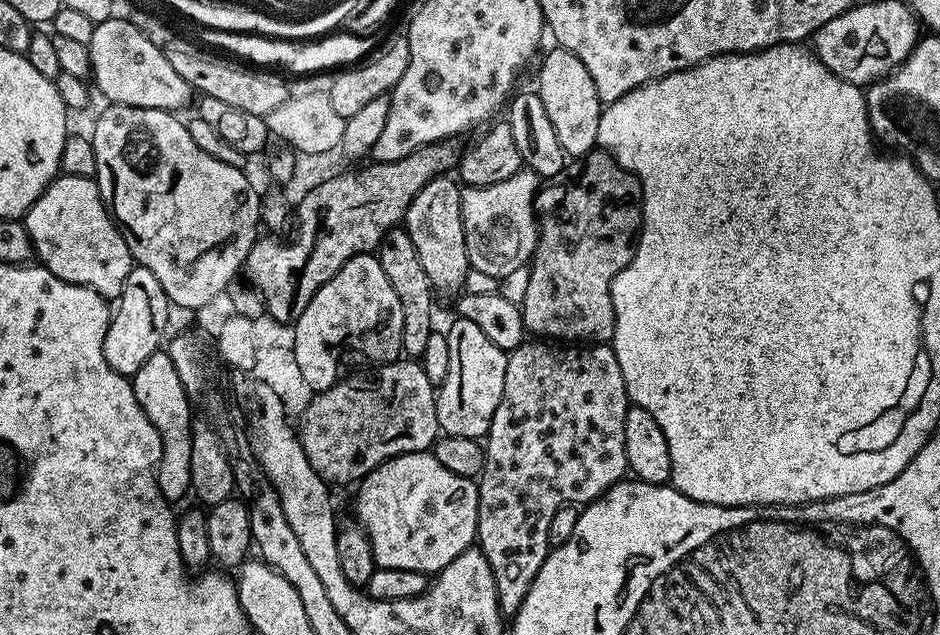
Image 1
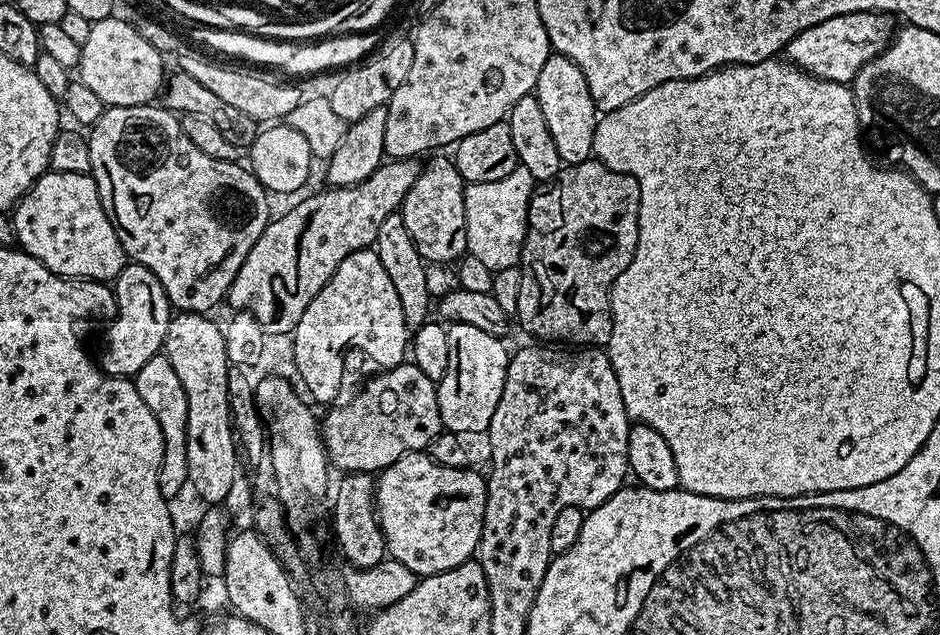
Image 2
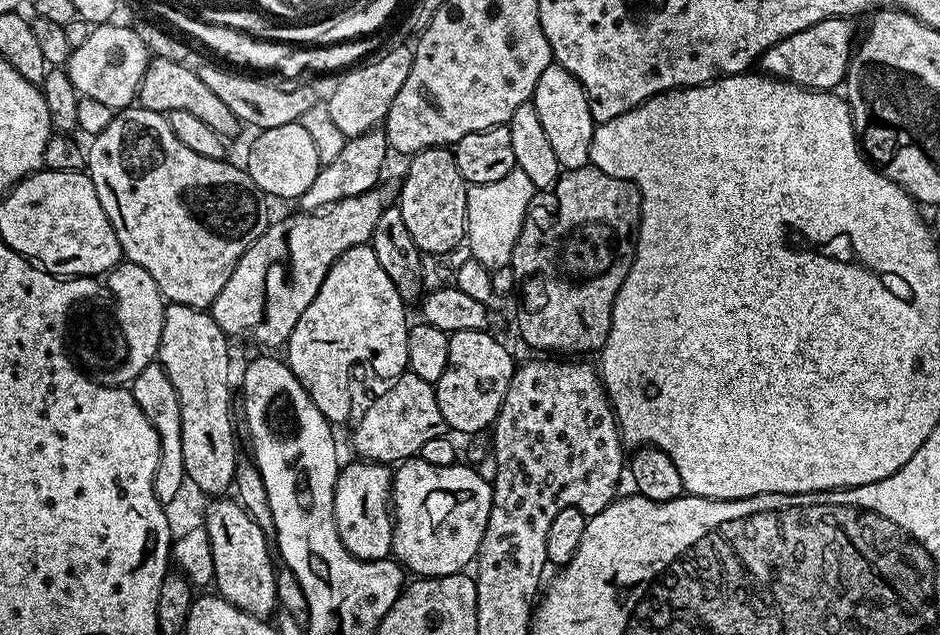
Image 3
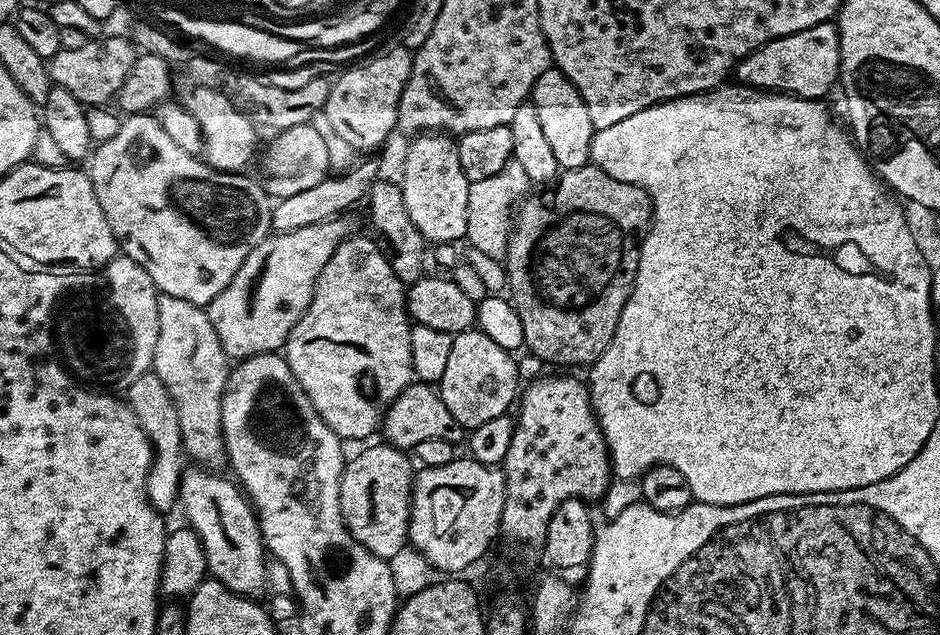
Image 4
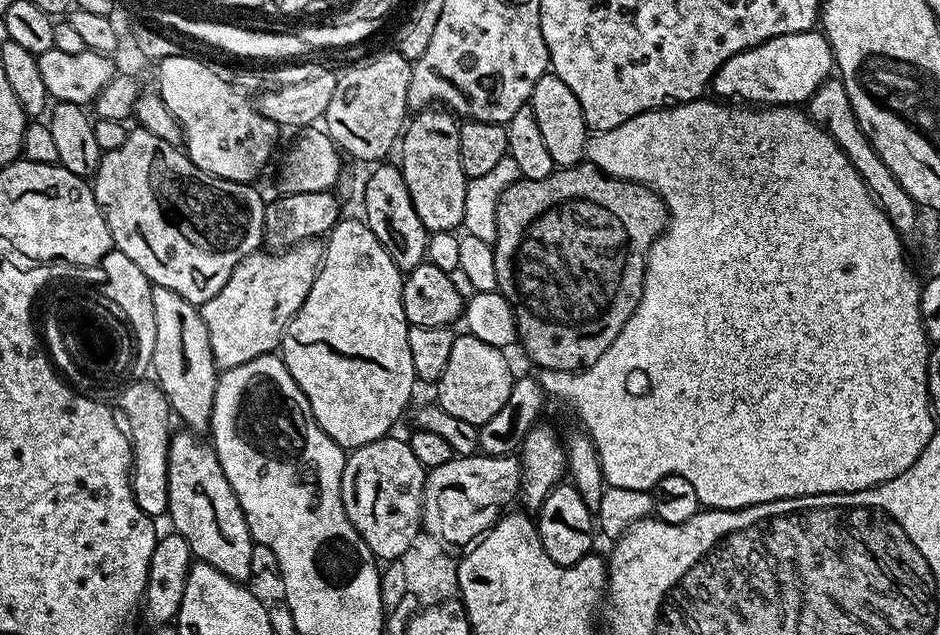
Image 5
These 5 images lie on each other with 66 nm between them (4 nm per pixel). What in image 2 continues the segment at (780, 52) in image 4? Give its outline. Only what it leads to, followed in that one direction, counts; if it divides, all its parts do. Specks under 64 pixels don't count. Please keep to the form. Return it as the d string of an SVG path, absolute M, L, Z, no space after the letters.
M855 12L838 14L838 18L826 18L818 26L802 30L788 43L786 56L791 63L811 76L830 82L851 85L866 62L884 51L894 35L893 17L887 12Z

